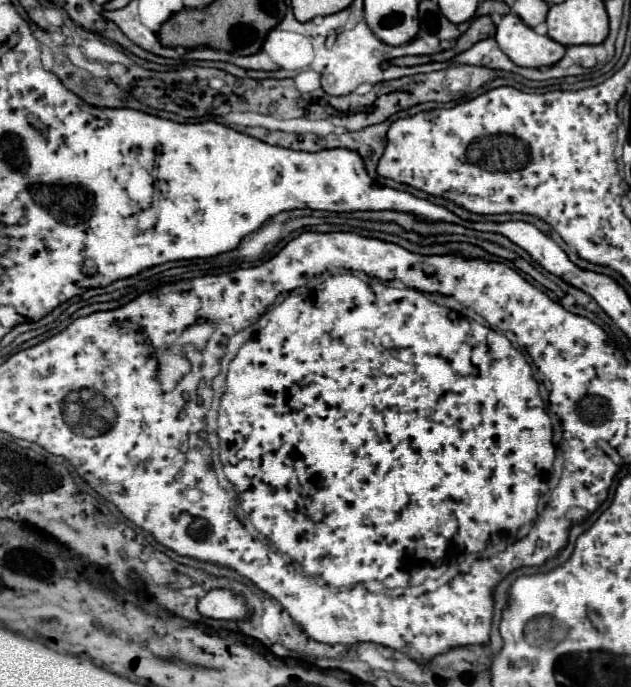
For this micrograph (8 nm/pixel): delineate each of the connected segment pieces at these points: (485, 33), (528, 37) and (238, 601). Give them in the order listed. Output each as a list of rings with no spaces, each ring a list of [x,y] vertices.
[[[479,16],[473,20],[473,24],[469,26],[469,30],[461,36],[461,44],[457,40],[457,44],[453,46],[453,50],[469,50],[477,40],[485,40],[485,38],[493,38],[495,36],[495,24],[489,16]]]
[[[517,14],[503,16],[495,36],[499,48],[517,64],[527,68],[541,68],[557,64],[565,56],[565,46],[549,36],[539,36]]]
[[[211,590],[199,600],[199,612],[205,618],[217,620],[243,620],[247,616],[247,608],[241,596],[231,590]]]

